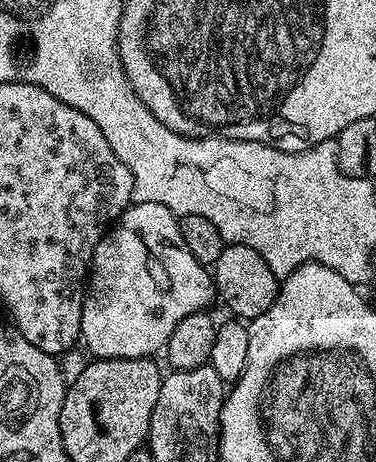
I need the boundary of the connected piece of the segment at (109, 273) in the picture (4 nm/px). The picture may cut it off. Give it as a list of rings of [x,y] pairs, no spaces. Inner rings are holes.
[[[133,203],[124,210],[120,219],[115,222],[113,228],[104,234],[98,247],[95,248],[92,263],[89,266],[88,286],[83,301],[82,323],[80,324],[81,340],[87,352],[98,359],[152,357],[156,355],[156,351],[160,350],[161,352],[167,346],[170,335],[173,334],[175,327],[182,319],[186,318],[187,315],[207,310],[211,301],[214,301],[212,274],[207,266],[198,263],[198,259],[194,259],[194,255],[190,255],[190,247],[186,247],[186,239],[182,239],[177,214],[171,213],[166,207],[162,207],[162,203]]]

